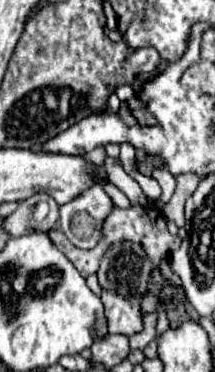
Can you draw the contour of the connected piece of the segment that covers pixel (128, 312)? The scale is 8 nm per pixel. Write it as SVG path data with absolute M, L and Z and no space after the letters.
M103 292L101 300L105 306L109 334L131 336L143 328L143 316L139 310L141 300L123 300L113 292Z

